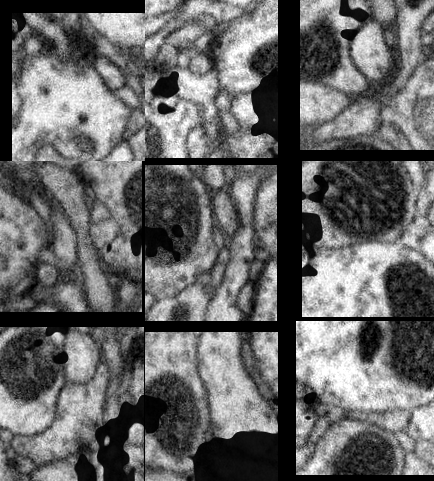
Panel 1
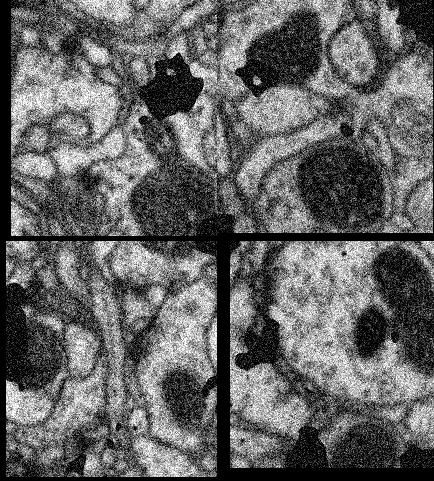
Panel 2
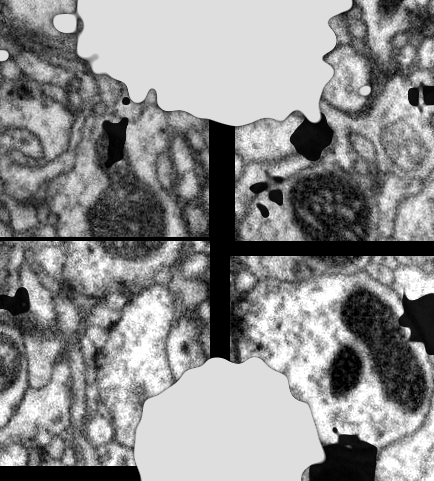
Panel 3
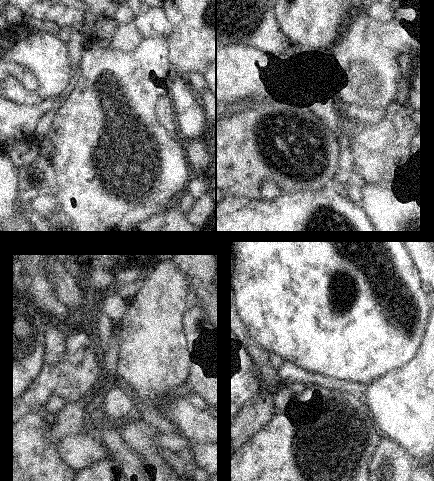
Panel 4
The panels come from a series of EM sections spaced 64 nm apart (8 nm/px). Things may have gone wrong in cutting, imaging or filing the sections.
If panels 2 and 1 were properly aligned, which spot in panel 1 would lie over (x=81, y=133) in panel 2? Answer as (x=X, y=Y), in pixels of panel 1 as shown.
(x=88, y=149)

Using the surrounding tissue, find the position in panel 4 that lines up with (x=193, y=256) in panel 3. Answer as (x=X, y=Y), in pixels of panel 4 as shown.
(x=194, y=205)

